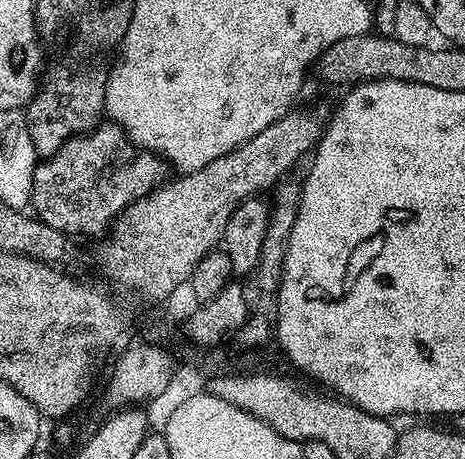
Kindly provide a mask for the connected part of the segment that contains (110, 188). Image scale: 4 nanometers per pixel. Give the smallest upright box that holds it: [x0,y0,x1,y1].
[30,122,164,238]

